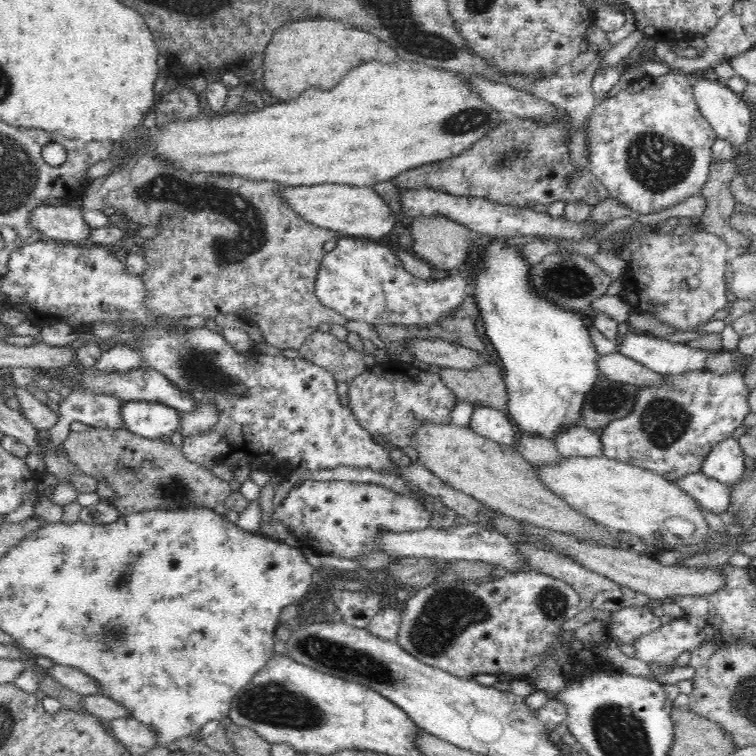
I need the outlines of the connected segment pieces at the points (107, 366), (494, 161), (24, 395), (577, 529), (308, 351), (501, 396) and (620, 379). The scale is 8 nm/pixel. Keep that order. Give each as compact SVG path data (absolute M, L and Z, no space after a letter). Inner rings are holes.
M128 345L112 346L102 350L100 357L95 362L94 367L111 373L112 371L120 371L120 374L127 374L128 371L144 368L143 357L139 355L139 352L130 349Z
M516 117L500 122L500 126L458 156L401 172L392 183L404 191L429 188L450 195L478 196L520 208L533 209L536 204L550 206L556 200L567 204L579 200L594 208L611 196L589 168L584 170L572 164L569 142L564 139L567 131L559 124ZM569 175L572 176L570 180L566 179Z
M24 387L14 392L14 397L20 404L19 412L38 430L52 428L58 422L58 416L47 405L38 401Z
M453 423L447 427L425 425L416 434L417 447L414 450L418 453L420 464L442 477L452 488L468 493L468 496L475 497L514 521L560 535L575 536L593 546L618 546L616 530L613 532L582 512L576 512L562 496L542 481L540 469L528 463L515 446L505 447L476 433L470 427Z
M316 330L309 334L308 338L304 341L304 344L298 350L300 358L305 362L310 362L313 366L323 368L332 374L336 383L350 383L355 376L362 374L366 371L366 364L364 364L364 356L354 352L346 342L340 342L336 340L334 335Z
M484 363L470 370L441 367L439 371L456 399L470 402L474 408L496 408L506 412L508 388L496 365Z
M618 351L598 356L600 377L614 382L636 385L648 385L649 388L658 388L664 384L664 374L650 370L642 363L636 362Z

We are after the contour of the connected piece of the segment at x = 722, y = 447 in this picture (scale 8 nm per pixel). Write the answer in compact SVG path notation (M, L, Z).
M728 437L716 445L704 460L702 472L726 485L738 482L745 473L744 452L738 439Z

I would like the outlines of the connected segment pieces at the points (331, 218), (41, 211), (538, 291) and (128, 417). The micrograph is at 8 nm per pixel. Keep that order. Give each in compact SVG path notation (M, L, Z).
M320 184L314 187L290 187L284 185L288 204L308 222L320 228L330 228L339 236L369 238L375 240L386 236L396 226L400 215L395 215L388 204L372 187L346 184Z
M70 199L60 206L36 207L30 216L30 223L48 239L82 242L90 236L91 225L83 217L80 205L81 199Z
M570 253L548 254L540 264L529 266L527 270L529 288L533 288L536 296L552 302L566 311L584 313L594 299L606 295L606 288L612 284L613 278L594 264L588 256Z
M132 401L124 403L124 422L127 431L148 439L168 439L176 430L182 430L179 412L162 403Z

